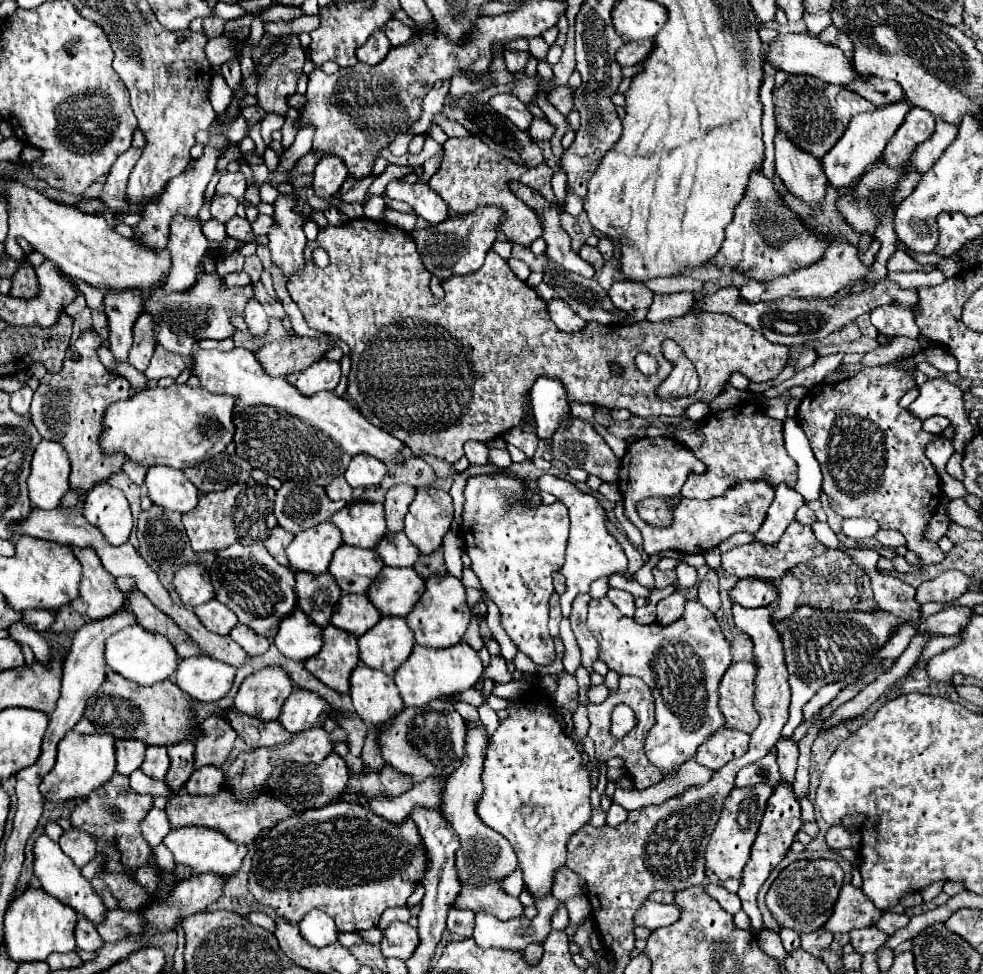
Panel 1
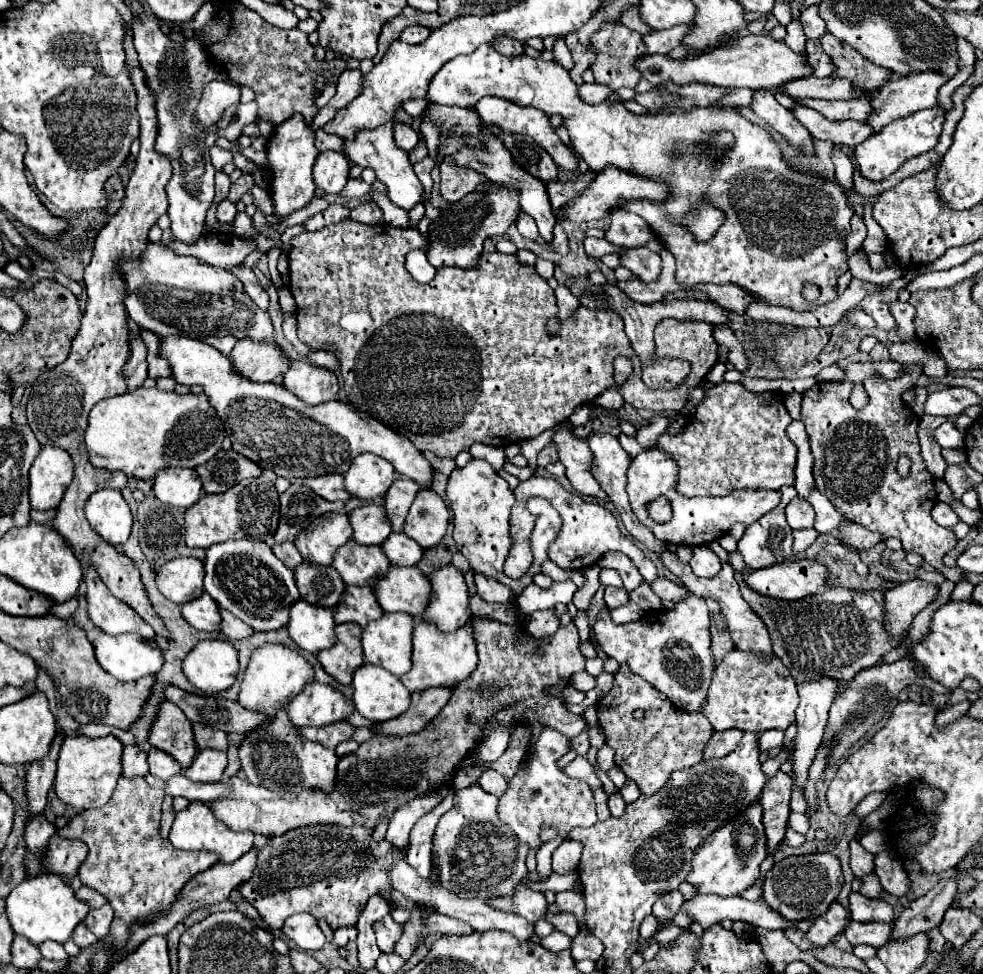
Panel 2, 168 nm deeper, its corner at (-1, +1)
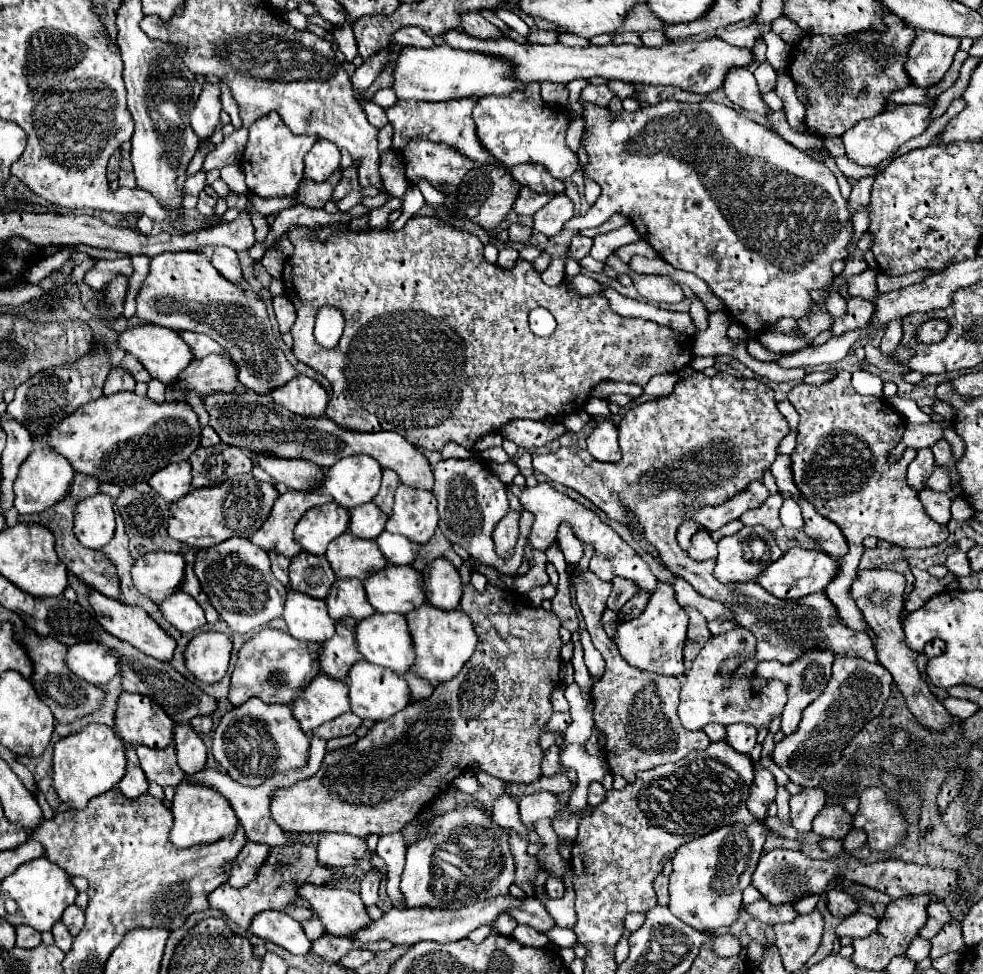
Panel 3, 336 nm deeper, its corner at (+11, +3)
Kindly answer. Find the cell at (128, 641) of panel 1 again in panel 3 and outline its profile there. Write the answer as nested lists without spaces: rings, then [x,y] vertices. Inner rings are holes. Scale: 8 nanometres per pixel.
[[[79,642],[67,650],[67,668],[89,684],[103,686],[119,672],[119,660],[97,642]]]

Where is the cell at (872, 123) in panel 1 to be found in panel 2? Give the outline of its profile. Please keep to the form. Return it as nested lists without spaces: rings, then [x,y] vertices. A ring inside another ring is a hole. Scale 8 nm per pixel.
[[[919,72],[919,74],[907,76],[907,78],[897,78],[893,82],[887,82],[883,88],[879,88],[879,92],[871,92],[869,98],[871,98],[873,112],[869,114],[869,118],[865,122],[873,128],[873,134],[875,134],[879,130],[883,130],[883,126],[887,126],[895,120],[901,120],[903,116],[911,116],[925,108],[935,108],[937,106],[937,90],[945,82],[947,82],[947,78],[937,72]]]

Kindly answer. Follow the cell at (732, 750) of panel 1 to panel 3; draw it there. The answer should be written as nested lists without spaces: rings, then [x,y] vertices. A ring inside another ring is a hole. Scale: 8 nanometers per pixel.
[[[707,724],[703,730],[705,730],[705,734],[709,736],[711,742],[717,742],[717,740],[725,738],[725,726],[723,724]]]

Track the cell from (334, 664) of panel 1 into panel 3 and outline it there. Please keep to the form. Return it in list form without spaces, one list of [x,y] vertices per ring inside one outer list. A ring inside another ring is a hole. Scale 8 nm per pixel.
[[[343,618],[337,622],[337,632],[331,640],[321,644],[321,670],[337,680],[345,680],[349,668],[359,662],[363,656],[357,652],[355,646],[355,618]]]

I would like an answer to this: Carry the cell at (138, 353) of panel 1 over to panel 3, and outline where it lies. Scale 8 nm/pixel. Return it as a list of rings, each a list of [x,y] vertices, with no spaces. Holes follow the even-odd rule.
[[[113,368],[107,376],[107,380],[105,380],[103,394],[111,396],[111,394],[117,394],[117,392],[133,392],[133,390],[135,390],[135,380],[131,378],[131,374],[125,372],[125,370]]]

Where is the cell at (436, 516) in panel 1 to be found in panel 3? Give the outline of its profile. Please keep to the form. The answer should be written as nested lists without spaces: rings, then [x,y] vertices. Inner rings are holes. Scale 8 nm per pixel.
[[[397,486],[393,514],[387,522],[387,530],[401,534],[411,542],[425,544],[437,528],[437,500],[433,492]]]

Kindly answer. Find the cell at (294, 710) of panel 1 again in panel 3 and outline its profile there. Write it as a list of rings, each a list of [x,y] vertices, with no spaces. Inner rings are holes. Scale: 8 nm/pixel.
[[[319,674],[291,708],[301,730],[309,736],[317,726],[331,722],[349,710],[347,684],[343,680],[333,680],[327,674]]]

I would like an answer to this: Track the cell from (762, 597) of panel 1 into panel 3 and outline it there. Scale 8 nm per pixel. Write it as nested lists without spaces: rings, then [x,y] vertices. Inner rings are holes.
[[[791,548],[783,554],[783,558],[779,558],[777,562],[773,562],[761,576],[759,576],[759,584],[773,594],[775,598],[783,598],[783,600],[799,600],[807,594],[813,592],[823,592],[825,586],[831,582],[831,578],[835,578],[839,568],[839,560],[823,550],[805,550],[805,548]]]

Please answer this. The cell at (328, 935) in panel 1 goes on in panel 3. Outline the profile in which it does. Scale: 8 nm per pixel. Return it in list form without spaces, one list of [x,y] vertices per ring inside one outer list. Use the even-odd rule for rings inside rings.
[[[265,910],[263,914],[257,914],[251,920],[249,932],[289,950],[291,954],[307,954],[311,948],[311,940],[301,930],[301,924],[277,910]]]

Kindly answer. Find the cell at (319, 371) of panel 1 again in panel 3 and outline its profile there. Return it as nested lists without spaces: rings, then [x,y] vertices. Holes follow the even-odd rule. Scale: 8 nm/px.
[[[299,374],[289,384],[273,390],[271,398],[275,400],[275,404],[291,410],[293,414],[305,416],[305,418],[325,416],[325,408],[329,400],[323,386],[303,374]]]

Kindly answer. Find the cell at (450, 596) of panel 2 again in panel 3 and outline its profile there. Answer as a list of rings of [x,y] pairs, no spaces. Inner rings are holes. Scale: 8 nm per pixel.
[[[437,558],[433,560],[425,570],[425,590],[427,590],[427,600],[443,610],[451,610],[459,606],[463,584],[459,570],[447,560],[447,558]]]

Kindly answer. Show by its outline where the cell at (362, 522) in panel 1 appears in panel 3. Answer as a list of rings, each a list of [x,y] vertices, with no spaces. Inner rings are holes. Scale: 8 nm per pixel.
[[[367,502],[351,510],[351,524],[349,530],[357,538],[375,540],[385,530],[387,516],[375,506],[375,502]]]

